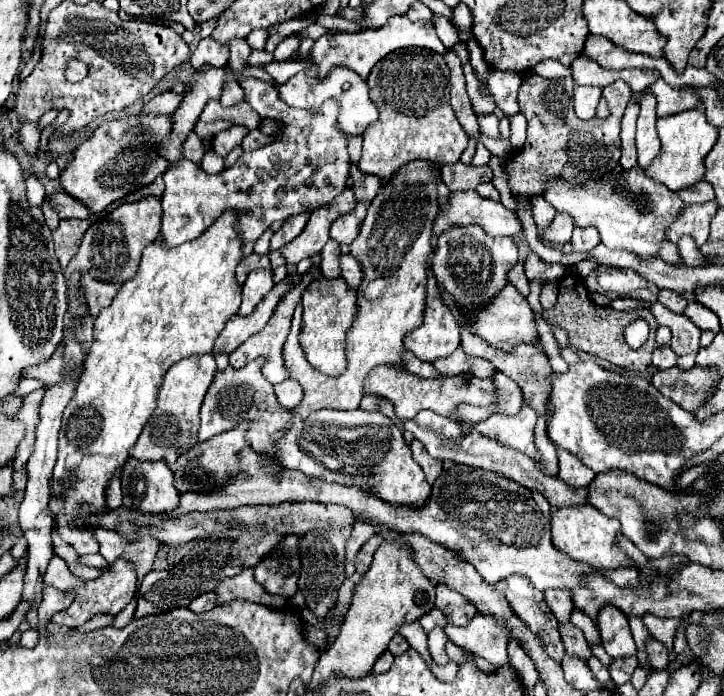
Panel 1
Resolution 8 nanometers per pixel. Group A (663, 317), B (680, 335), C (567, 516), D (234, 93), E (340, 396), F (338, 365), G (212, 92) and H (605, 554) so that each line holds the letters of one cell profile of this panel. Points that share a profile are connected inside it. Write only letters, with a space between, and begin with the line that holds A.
A B
C H
D
E
F
G

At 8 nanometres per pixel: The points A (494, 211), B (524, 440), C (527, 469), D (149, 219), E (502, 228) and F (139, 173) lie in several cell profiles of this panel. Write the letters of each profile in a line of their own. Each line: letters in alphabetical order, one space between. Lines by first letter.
A E
B
C
D
F

